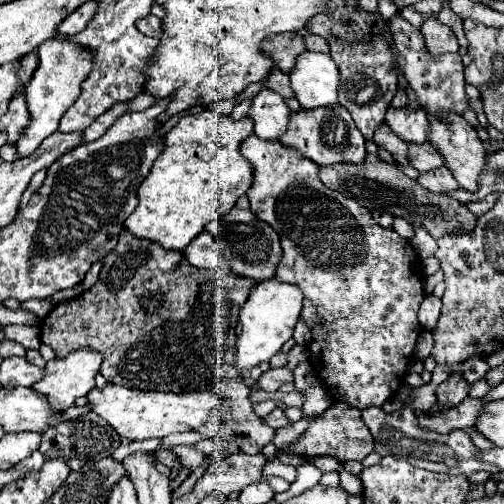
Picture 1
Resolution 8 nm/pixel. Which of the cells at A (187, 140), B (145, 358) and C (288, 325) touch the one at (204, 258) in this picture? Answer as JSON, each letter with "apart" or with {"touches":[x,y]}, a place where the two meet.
{"A":{"touches":[192,239]},"B":{"touches":[204,268]},"C":"apart"}

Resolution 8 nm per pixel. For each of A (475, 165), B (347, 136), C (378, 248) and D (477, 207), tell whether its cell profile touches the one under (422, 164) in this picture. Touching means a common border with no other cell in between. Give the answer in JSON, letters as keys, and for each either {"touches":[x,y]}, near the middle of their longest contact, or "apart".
{"A":{"touches":[439,151]},"B":"apart","C":"apart","D":"apart"}

